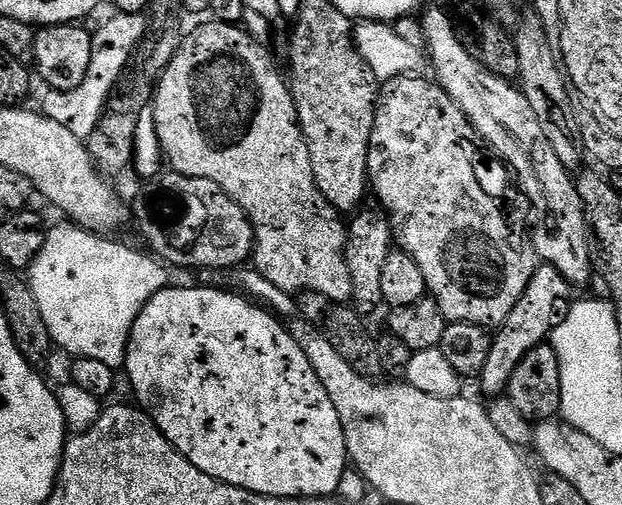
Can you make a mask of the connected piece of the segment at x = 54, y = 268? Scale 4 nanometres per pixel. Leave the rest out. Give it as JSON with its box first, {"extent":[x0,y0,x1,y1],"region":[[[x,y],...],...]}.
{"extent":[27,223,169,369],"region":[[[63,223],[47,229],[42,250],[27,269],[28,285],[38,298],[46,330],[50,330],[59,351],[69,352],[72,358],[89,356],[121,369],[134,322],[146,302],[169,287],[169,269],[147,251],[135,252],[124,244],[115,244],[112,238]]]}

